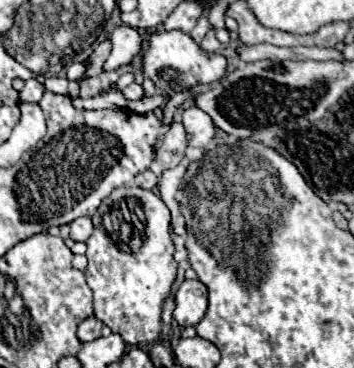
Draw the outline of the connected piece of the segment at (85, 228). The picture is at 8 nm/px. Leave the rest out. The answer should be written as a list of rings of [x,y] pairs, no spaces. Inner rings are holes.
[[[89,217],[75,219],[69,227],[71,227],[71,239],[73,241],[87,241],[89,235],[93,233],[93,223]]]

